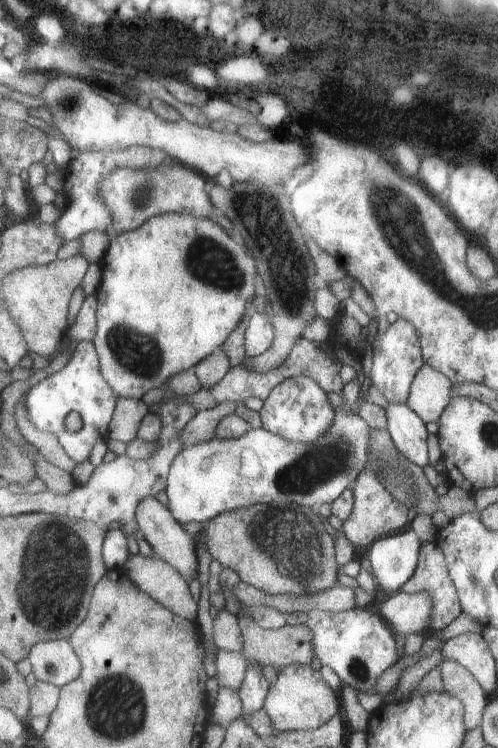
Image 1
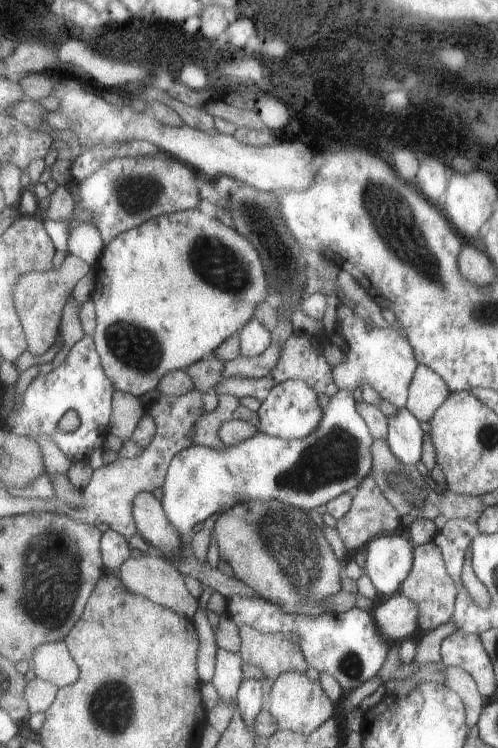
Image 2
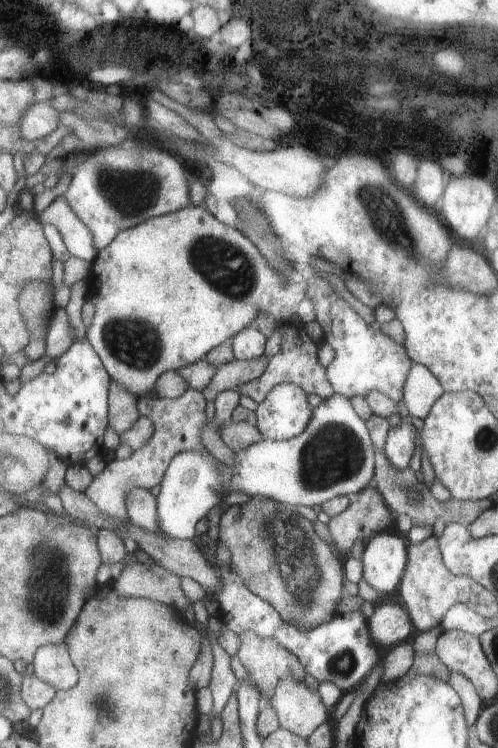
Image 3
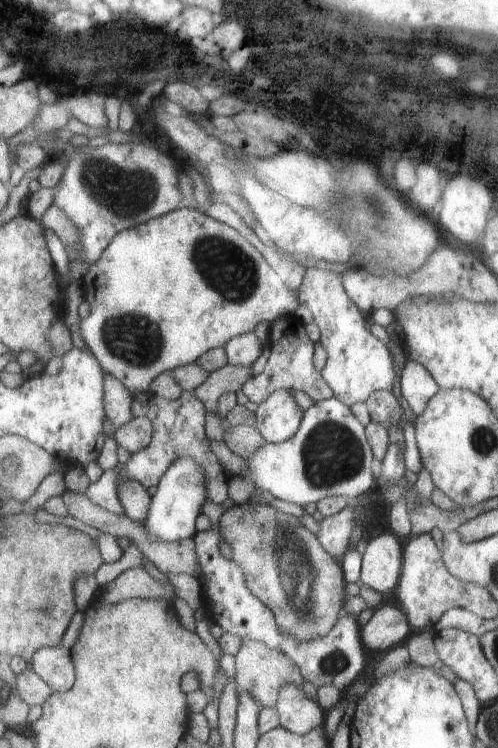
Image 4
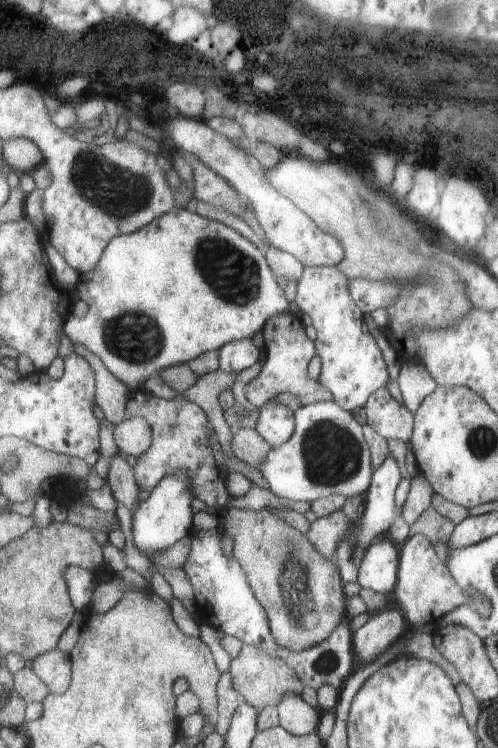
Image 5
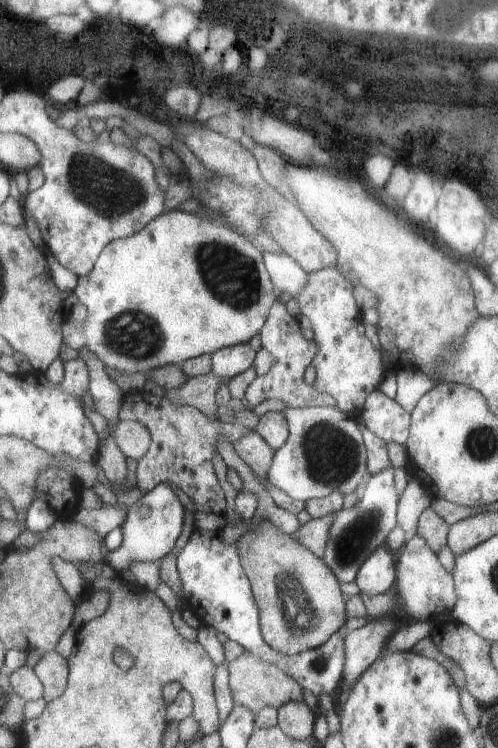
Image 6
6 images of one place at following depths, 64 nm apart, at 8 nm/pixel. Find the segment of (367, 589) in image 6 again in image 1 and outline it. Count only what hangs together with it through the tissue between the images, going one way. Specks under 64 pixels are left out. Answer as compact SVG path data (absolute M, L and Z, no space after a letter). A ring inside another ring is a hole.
M411 530L381 538L367 550L381 590L395 594L409 578L413 578L421 560L423 544L425 542L421 542L421 538Z

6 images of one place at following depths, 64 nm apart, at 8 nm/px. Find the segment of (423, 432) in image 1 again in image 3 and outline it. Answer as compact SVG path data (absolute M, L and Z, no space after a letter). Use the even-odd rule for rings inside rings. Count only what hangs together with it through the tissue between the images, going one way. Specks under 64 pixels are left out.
M409 416L405 422L401 422L401 428L391 428L385 452L387 452L391 466L397 470L409 468L409 460L411 460L411 454L415 450L415 436L419 440L417 424L419 422Z

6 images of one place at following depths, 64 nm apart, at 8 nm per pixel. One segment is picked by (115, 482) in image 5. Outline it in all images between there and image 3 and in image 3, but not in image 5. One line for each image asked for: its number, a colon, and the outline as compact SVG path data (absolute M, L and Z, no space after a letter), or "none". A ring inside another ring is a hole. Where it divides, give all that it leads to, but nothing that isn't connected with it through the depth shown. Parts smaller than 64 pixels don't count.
3: M133 488L127 494L127 506L129 506L129 520L139 524L141 528L147 528L151 532L163 534L159 528L159 522L155 522L157 512L157 496L153 496L147 488Z
4: M125 478L119 484L119 498L127 510L127 516L135 522L141 522L141 524L145 522L145 518L151 510L151 504L153 504L153 498L145 490L147 488L139 480Z

